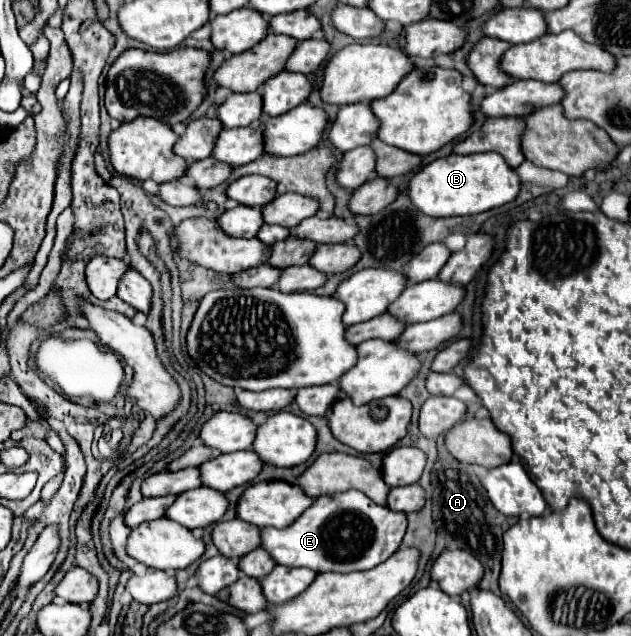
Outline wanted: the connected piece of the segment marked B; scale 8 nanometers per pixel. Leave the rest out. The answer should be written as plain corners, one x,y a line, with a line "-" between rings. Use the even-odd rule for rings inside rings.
496,152
484,154
450,154
426,164
416,172
408,182
408,198
418,212
432,218
448,216
470,216
480,214
490,208
498,208
506,202
512,202
518,196
520,178
506,164
506,160

